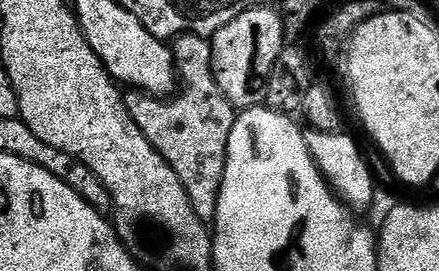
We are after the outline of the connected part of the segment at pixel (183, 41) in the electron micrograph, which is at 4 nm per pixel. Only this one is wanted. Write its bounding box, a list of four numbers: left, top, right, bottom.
[124,33,236,223]

